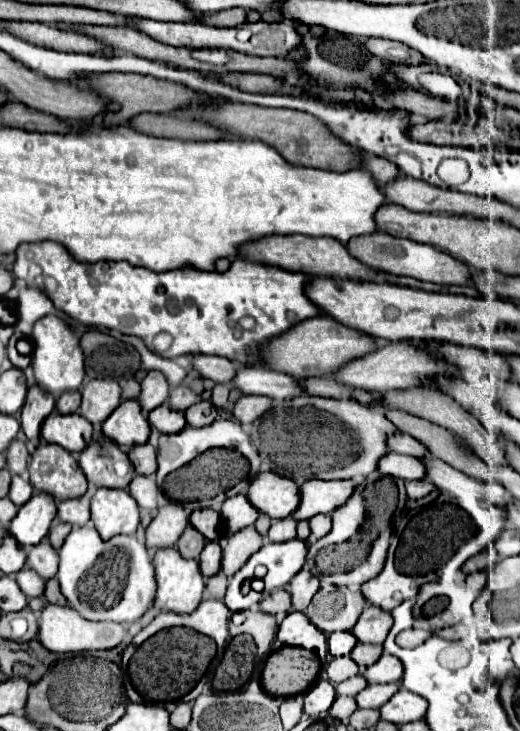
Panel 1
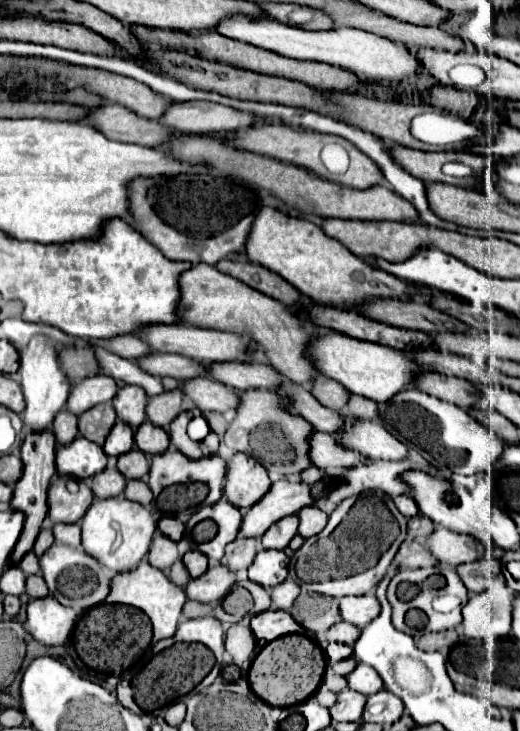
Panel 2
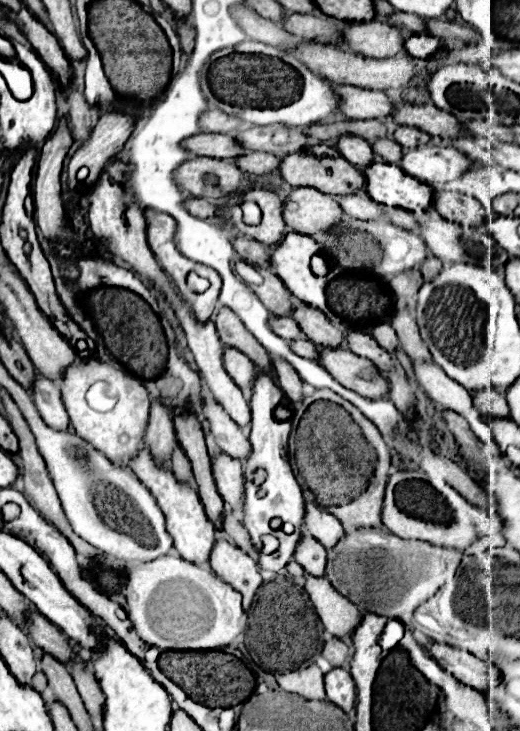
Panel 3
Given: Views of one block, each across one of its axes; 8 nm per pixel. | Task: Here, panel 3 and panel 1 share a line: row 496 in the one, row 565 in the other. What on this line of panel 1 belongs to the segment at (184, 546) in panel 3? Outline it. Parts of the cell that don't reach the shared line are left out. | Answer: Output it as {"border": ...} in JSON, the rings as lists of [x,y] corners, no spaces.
{"border":[[[160,548],[154,554],[154,568],[156,568],[156,582],[158,592],[154,598],[154,608],[158,612],[178,612],[178,614],[190,614],[198,608],[204,592],[204,576],[200,572],[200,566],[196,560],[186,560],[180,556],[178,548]]]}

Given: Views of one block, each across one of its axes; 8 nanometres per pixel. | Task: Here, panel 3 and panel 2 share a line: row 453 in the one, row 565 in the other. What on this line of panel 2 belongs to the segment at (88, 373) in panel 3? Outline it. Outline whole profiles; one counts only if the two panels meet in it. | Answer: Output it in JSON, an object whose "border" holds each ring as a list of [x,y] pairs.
{"border":[[[122,496],[108,500],[94,500],[82,518],[82,548],[86,554],[90,554],[110,570],[130,572],[146,556],[154,530],[156,520],[151,510],[142,504],[130,502]]]}

